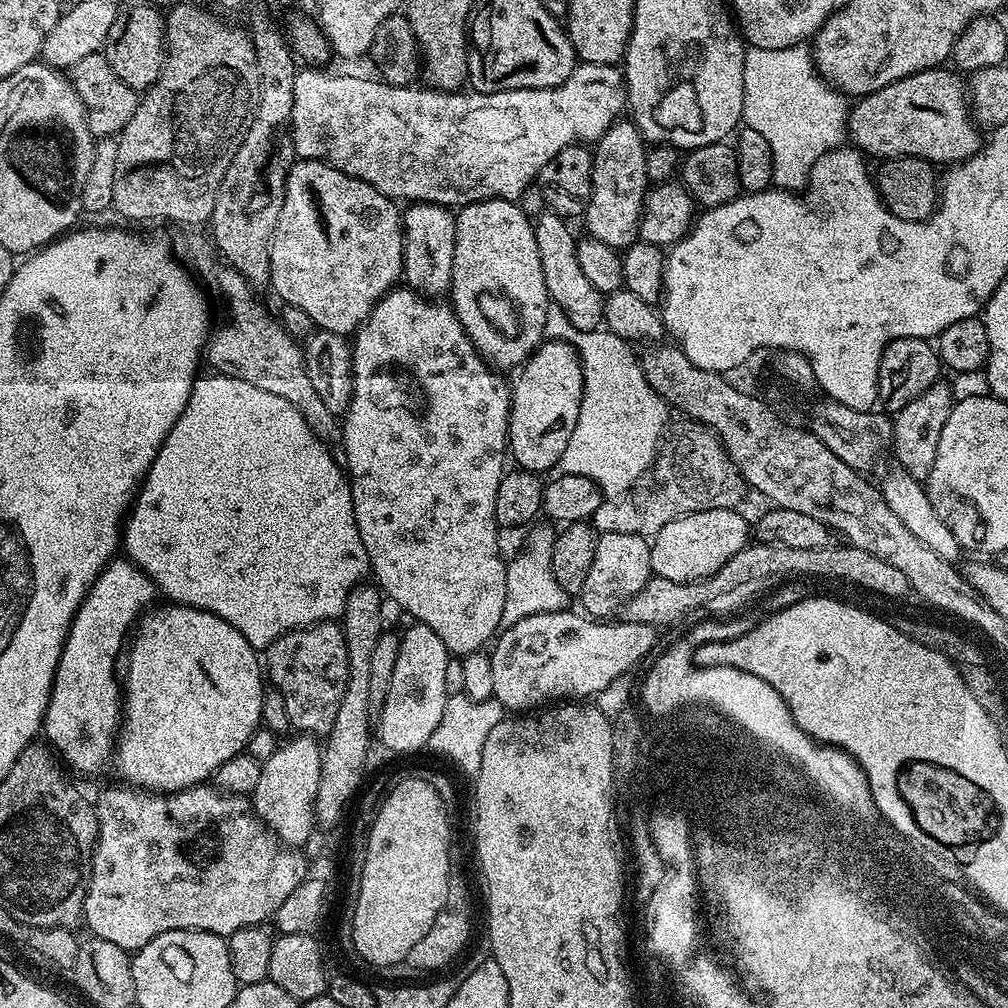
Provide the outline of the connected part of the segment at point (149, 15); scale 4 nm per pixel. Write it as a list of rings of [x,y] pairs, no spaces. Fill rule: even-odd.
[[[136,4],[119,13],[110,26],[110,34],[106,38],[103,49],[106,62],[126,82],[126,86],[137,90],[146,90],[151,84],[156,83],[160,71],[166,63],[166,20],[156,8],[148,4]]]

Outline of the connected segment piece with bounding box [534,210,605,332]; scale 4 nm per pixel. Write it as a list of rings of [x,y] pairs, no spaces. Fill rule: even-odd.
[[[545,210],[535,217],[538,258],[542,262],[542,278],[551,303],[562,306],[562,314],[570,318],[570,326],[579,332],[595,332],[604,322],[605,293],[594,290],[594,285],[586,278],[586,273],[578,267],[576,257],[577,233],[568,229],[569,221],[551,210]]]

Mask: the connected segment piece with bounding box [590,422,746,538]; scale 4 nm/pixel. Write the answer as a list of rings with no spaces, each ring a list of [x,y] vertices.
[[[680,422],[663,437],[646,479],[623,496],[604,498],[590,523],[597,533],[638,534],[651,538],[666,522],[702,510],[739,509],[744,500],[744,477],[736,471],[728,451],[713,429],[695,422]]]

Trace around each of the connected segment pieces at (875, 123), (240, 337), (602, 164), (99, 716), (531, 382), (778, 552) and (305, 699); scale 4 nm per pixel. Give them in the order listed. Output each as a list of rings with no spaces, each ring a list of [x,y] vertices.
[[[944,66],[927,68],[898,82],[890,82],[890,86],[882,86],[882,90],[874,90],[869,96],[859,97],[848,113],[847,139],[865,157],[877,156],[880,162],[899,156],[913,156],[928,160],[933,166],[955,166],[969,160],[982,147],[982,132],[970,111],[970,96],[965,81],[955,71],[947,72],[946,69]]]
[[[225,270],[220,276],[220,288],[228,299],[228,312],[232,321],[208,337],[206,345],[206,364],[213,373],[239,378],[242,382],[250,382],[250,386],[258,386],[258,390],[270,390],[270,394],[278,394],[290,402],[306,418],[306,426],[319,440],[332,442],[342,432],[342,424],[337,413],[326,410],[322,398],[314,391],[310,383],[310,374],[306,374],[304,349],[289,332],[280,325],[279,319],[272,316],[256,304],[253,289],[243,276]]]
[[[619,118],[605,130],[605,133],[594,144],[592,154],[592,193],[584,210],[582,223],[585,224],[587,235],[598,242],[617,250],[629,248],[637,243],[640,234],[640,215],[644,209],[644,197],[650,187],[646,174],[646,154],[648,148],[638,126],[628,118]]]
[[[113,558],[100,571],[86,598],[78,606],[56,667],[56,677],[52,679],[52,693],[42,725],[43,735],[48,735],[47,743],[69,769],[96,772],[107,760],[109,763],[113,759],[122,723],[118,661],[130,629],[157,596],[158,589],[152,579],[131,560]]]
[[[545,339],[515,376],[516,381],[510,384],[512,409],[508,415],[510,456],[516,459],[517,469],[545,474],[559,465],[562,450],[566,450],[566,442],[574,434],[574,422],[578,422],[584,389],[580,355],[573,344]]]
[[[752,542],[747,548],[738,550],[726,566],[722,566],[705,580],[694,582],[670,582],[670,578],[653,575],[647,586],[638,590],[634,598],[630,598],[620,609],[618,616],[626,623],[648,623],[659,630],[668,630],[671,624],[679,622],[683,616],[696,612],[699,608],[709,608],[712,614],[732,614],[743,609],[755,596],[763,597],[771,593],[773,588],[787,584],[793,578],[805,578],[809,572],[824,575],[846,576],[857,583],[876,588],[886,593],[904,592],[904,577],[896,571],[890,562],[876,558],[874,554],[866,554],[866,550],[854,548],[848,544],[828,545],[825,548],[810,550],[790,550],[790,546],[782,546],[779,542]]]
[[[325,622],[309,624],[307,628],[295,628],[292,632],[282,634],[266,650],[266,676],[282,694],[282,698],[286,698],[286,714],[290,714],[292,728],[297,733],[313,738],[327,737],[330,726],[334,726],[334,718],[338,715],[338,706],[342,703],[342,694],[348,681],[343,627],[336,622]]]

